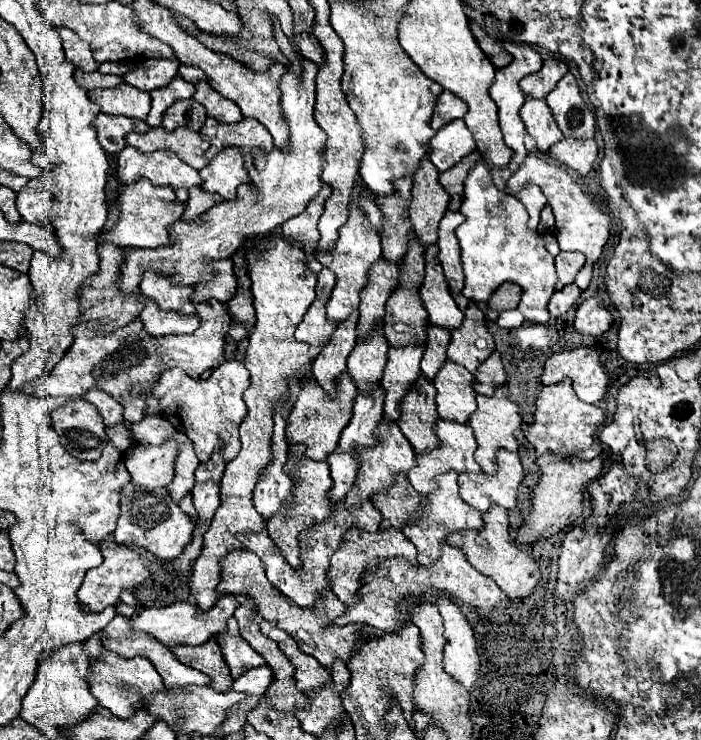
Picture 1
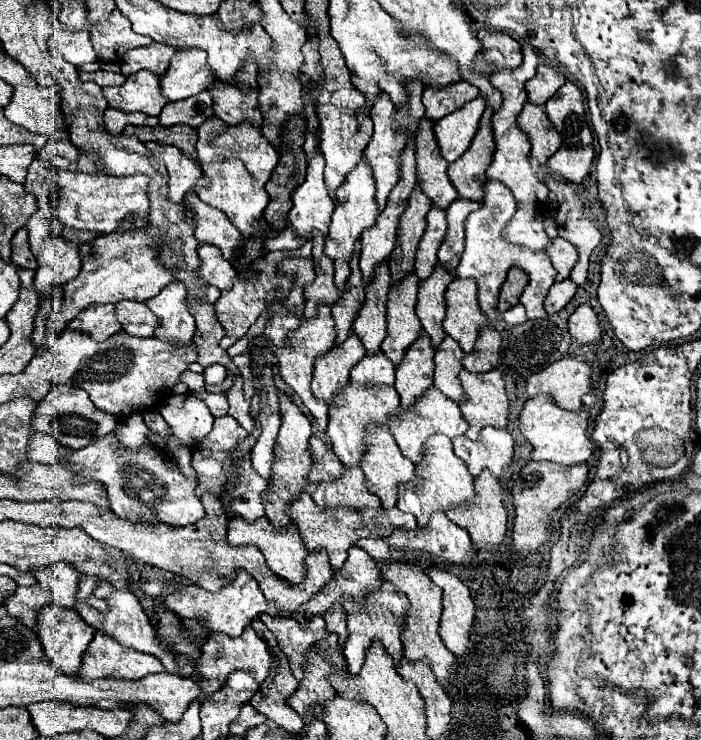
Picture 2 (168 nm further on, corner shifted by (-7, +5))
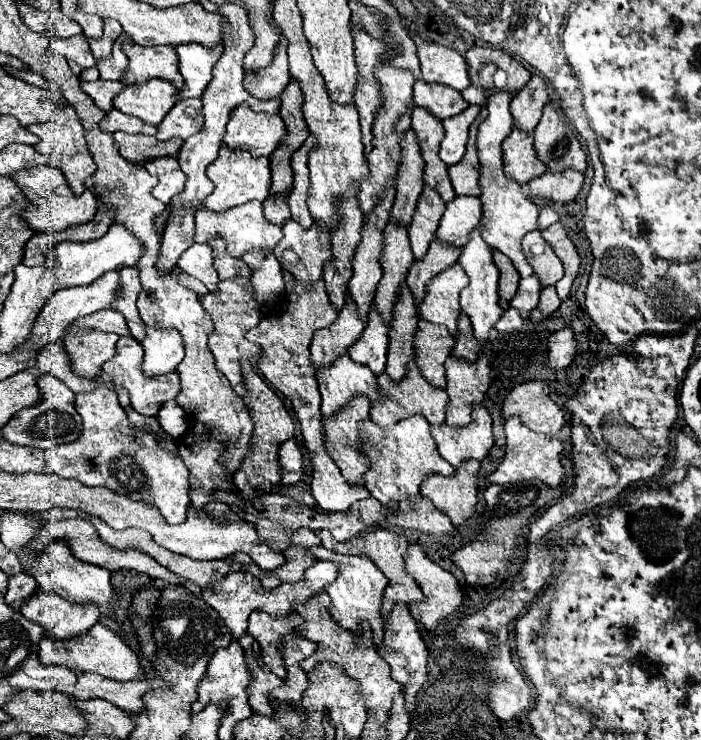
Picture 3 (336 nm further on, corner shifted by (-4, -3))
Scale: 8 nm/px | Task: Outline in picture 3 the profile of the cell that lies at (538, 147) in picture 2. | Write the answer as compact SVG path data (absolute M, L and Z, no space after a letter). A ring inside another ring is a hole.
M512 129L512 133L504 139L502 161L506 177L520 185L526 185L530 179L536 179L546 171L546 167L542 167L542 163L536 159L532 135L520 129Z

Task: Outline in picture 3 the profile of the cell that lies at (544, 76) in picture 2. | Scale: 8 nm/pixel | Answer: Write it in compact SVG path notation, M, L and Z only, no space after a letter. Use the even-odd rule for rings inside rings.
M534 75L526 83L526 87L518 95L512 97L510 113L514 117L514 127L518 127L526 133L532 133L540 115L542 115L542 109L548 101L550 101L548 99L548 87L546 87L544 79Z

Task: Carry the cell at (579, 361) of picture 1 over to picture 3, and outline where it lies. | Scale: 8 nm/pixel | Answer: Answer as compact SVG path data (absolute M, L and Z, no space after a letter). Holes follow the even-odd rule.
M544 381L516 385L504 397L502 417L508 419L516 415L532 431L556 437L564 425L564 411L552 401L552 397L548 397L550 393L552 389Z

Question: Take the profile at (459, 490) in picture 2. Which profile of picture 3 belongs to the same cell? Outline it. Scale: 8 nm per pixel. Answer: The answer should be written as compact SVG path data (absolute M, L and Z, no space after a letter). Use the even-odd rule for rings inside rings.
M422 415L400 419L388 429L378 427L372 419L362 419L362 443L370 455L370 467L364 475L364 487L380 503L420 497L420 483L426 475L454 475L454 467L438 455L430 435L430 423Z

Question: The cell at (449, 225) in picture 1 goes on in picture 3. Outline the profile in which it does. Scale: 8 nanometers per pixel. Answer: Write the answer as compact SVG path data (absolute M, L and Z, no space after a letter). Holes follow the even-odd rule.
M454 197L446 203L446 211L440 219L438 237L456 247L464 247L470 237L470 229L478 227L482 219L482 203L478 197Z

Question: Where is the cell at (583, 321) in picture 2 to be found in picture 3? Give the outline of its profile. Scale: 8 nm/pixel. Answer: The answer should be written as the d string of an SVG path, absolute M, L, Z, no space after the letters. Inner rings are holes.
M572 329L556 331L548 337L548 353L546 353L546 365L550 371L562 371L566 369L576 355L576 339Z

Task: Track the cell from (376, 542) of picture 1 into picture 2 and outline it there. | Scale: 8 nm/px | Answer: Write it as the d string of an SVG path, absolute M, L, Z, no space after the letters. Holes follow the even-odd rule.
M303 493L287 511L293 519L293 523L301 529L301 537L307 545L309 551L327 551L329 555L329 563L333 567L333 571L341 571L345 559L347 559L347 551L355 545L357 539L361 537L379 537L385 539L389 537L395 529L405 529L411 531L417 527L417 521L411 513L403 513L397 507L393 507L391 511L375 511L375 509L339 509L339 511L331 511L331 509L321 509L315 505L315 501L311 499L311 495Z

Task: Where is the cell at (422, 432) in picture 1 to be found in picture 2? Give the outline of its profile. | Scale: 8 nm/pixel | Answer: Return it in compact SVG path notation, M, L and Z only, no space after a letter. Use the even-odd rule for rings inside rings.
M421 331L421 337L409 347L403 363L397 367L395 389L401 397L401 407L405 411L413 409L417 399L433 385L433 347L429 335Z

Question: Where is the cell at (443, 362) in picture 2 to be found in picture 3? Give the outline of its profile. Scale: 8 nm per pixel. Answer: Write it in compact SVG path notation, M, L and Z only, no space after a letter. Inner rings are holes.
M424 319L418 321L414 337L416 361L424 377L436 387L446 385L444 361L450 355L452 347L454 347L454 337L450 335L450 331L446 331L446 327L432 325Z

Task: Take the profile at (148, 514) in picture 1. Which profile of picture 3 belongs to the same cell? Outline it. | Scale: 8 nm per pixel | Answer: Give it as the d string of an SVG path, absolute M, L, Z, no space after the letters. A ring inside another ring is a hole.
M112 389L76 395L74 405L82 417L82 433L74 443L46 451L50 469L60 477L78 479L84 485L104 485L134 501L156 505L168 523L182 523L186 519L186 507L190 505L190 485L188 469L180 455L162 449L156 433L134 427Z

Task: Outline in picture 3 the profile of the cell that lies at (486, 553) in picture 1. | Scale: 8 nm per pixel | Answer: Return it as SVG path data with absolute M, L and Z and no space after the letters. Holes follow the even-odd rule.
M466 461L462 467L456 467L452 477L430 475L422 481L422 495L428 497L434 507L446 511L456 527L462 527L474 513L474 505L478 501L478 467L478 461Z

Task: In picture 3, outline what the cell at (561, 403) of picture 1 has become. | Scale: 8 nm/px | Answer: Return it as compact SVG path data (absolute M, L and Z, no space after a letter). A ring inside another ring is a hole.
M510 417L504 423L504 433L506 433L506 455L496 467L492 475L488 475L488 483L498 483L498 485L508 485L508 483L520 483L520 481L530 481L538 479L546 483L548 487L558 487L562 477L564 477L564 467L562 467L562 451L564 445L560 439L546 437L542 433L534 433L528 427L522 425L518 417Z

